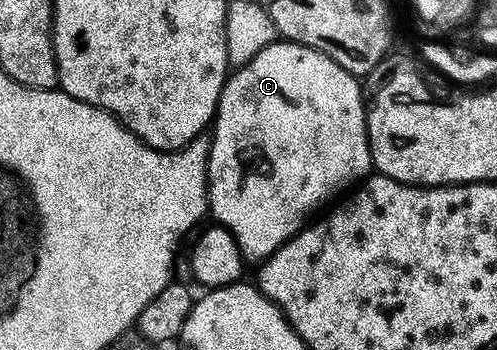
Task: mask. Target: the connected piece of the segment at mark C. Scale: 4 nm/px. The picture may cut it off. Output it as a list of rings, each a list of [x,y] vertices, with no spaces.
[[[277,40],[270,43],[254,60],[246,65],[233,69],[229,73],[220,93],[220,102],[216,105],[216,117],[210,130],[210,145],[208,147],[208,209],[211,217],[219,225],[225,226],[240,245],[240,255],[249,263],[259,264],[269,258],[284,242],[289,242],[299,230],[304,229],[306,223],[317,213],[323,202],[331,203],[337,196],[343,195],[348,185],[359,183],[369,177],[373,169],[372,153],[368,147],[368,120],[366,117],[366,98],[360,95],[360,86],[357,75],[346,72],[330,56],[318,52],[309,46],[297,42]]]

